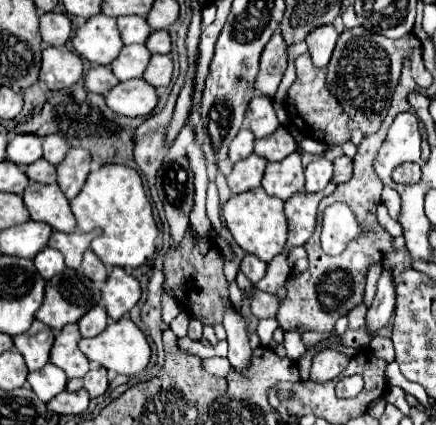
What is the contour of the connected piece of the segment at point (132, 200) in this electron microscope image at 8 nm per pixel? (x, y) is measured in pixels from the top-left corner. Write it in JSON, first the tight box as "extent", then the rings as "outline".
{"extent":[71,164,157,268],"outline":[[[105,164],[97,172],[91,172],[81,192],[71,200],[71,212],[75,214],[77,228],[81,232],[93,228],[103,230],[103,234],[91,242],[91,250],[105,266],[137,268],[153,258],[157,224],[145,196],[141,176],[133,168]]]}

